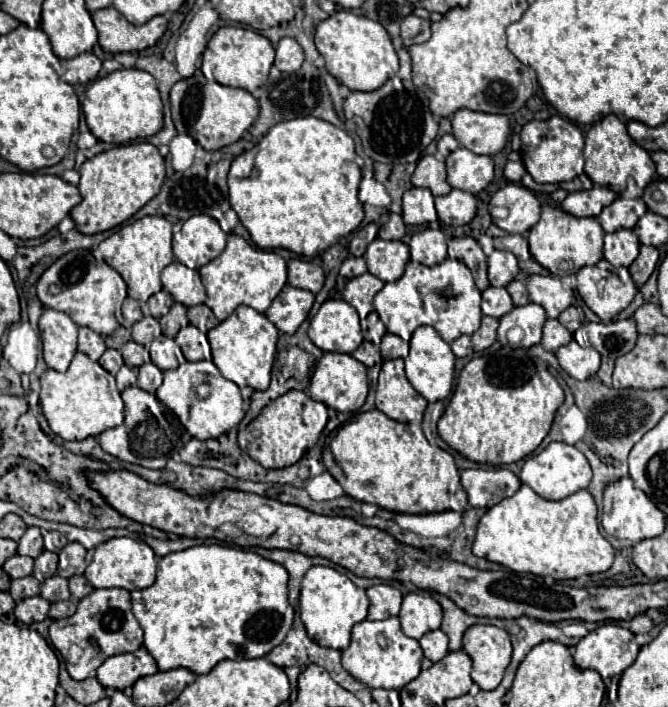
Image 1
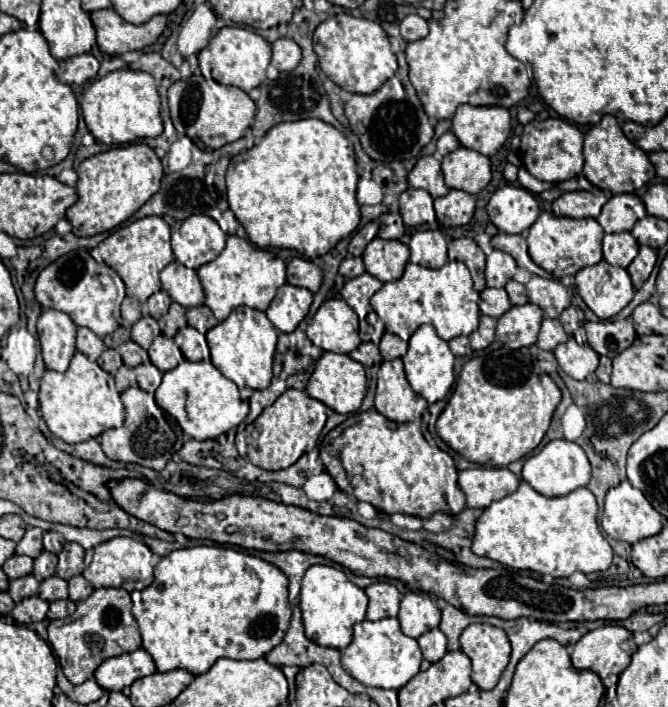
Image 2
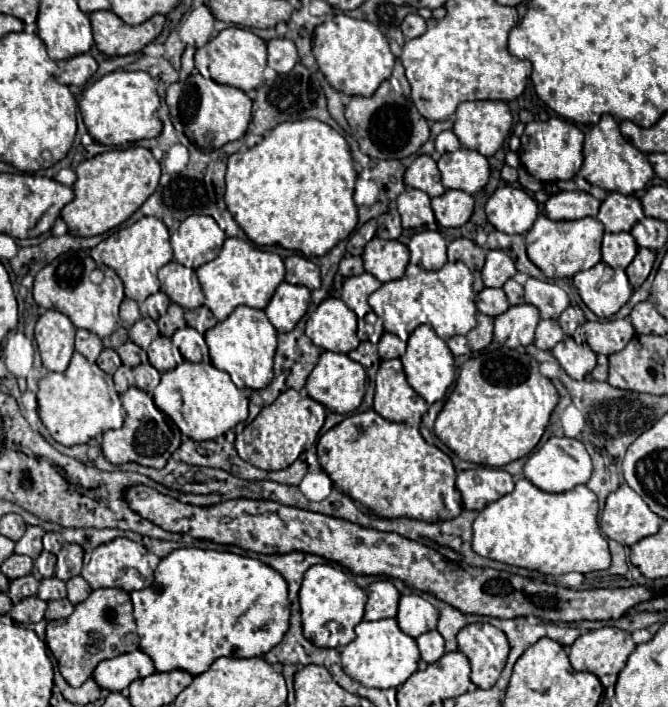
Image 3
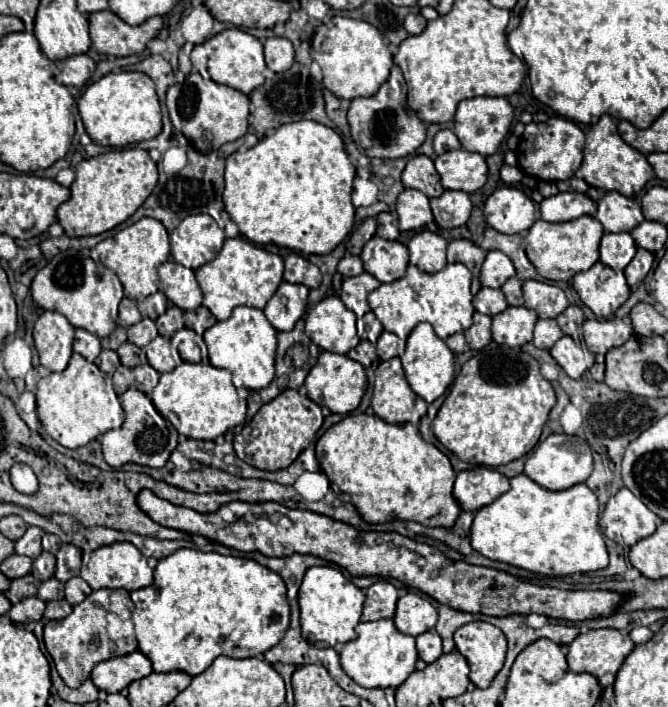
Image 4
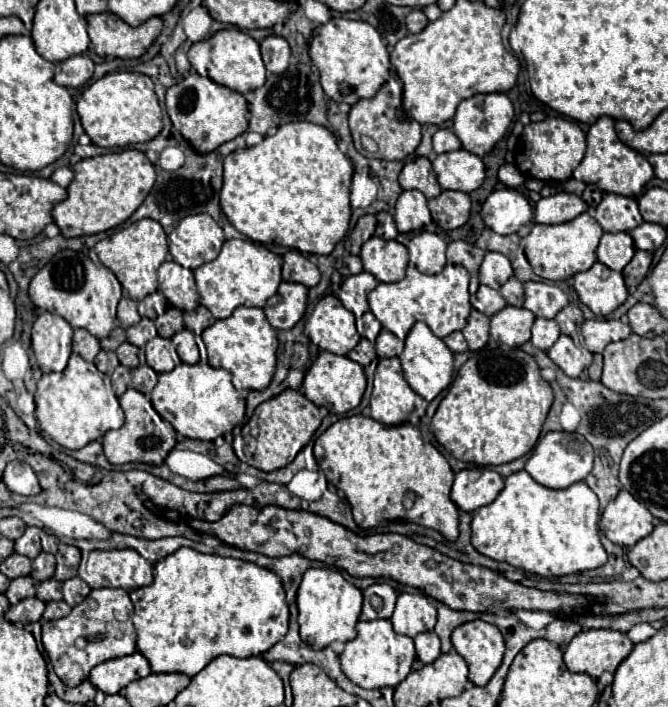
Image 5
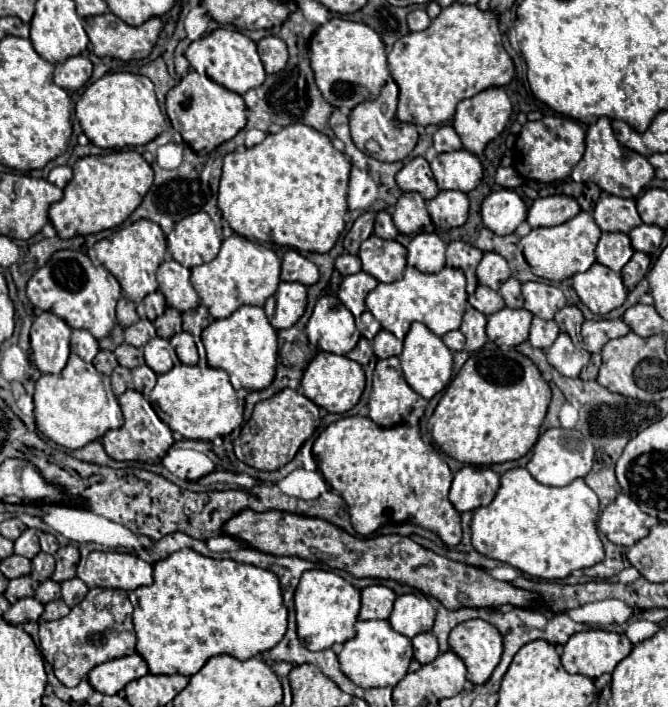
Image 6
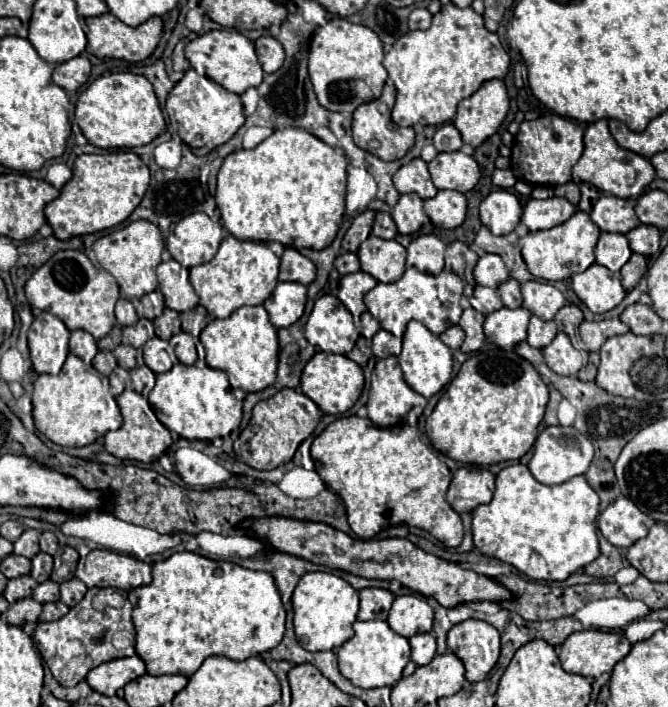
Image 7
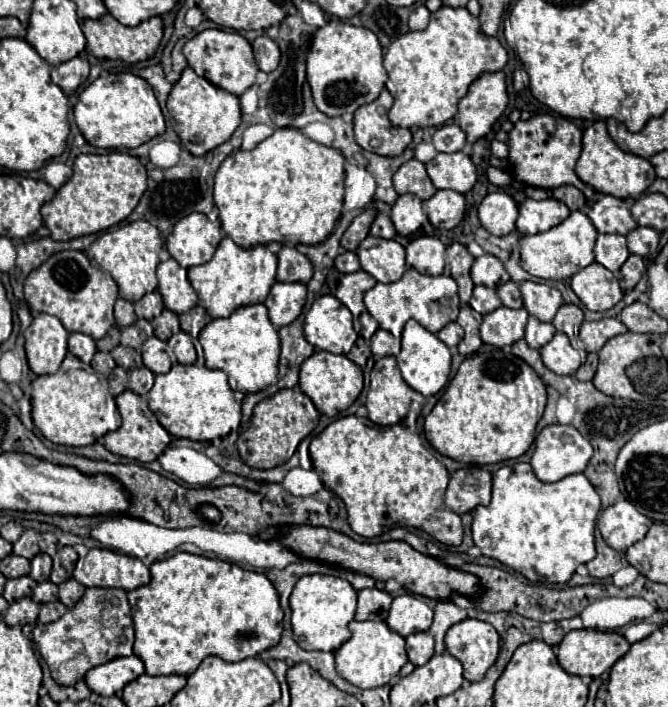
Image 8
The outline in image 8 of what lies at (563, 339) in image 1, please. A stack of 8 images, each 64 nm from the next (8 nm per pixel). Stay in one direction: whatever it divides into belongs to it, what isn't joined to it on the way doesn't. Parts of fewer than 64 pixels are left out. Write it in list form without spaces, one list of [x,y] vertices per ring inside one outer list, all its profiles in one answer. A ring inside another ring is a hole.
[[[534,316],[528,318],[528,324],[526,324],[526,336],[524,336],[526,342],[528,342],[528,346],[540,350],[542,346],[546,346],[546,344],[552,340],[554,334],[556,334],[554,324],[540,322],[540,320],[534,318]]]

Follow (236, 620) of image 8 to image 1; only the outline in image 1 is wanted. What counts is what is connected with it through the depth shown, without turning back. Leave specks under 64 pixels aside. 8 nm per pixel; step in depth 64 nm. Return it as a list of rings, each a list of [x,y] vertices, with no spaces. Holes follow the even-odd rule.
[[[200,544],[160,558],[156,582],[150,588],[132,592],[132,612],[144,630],[144,646],[154,656],[158,668],[174,670],[182,666],[194,674],[208,674],[226,658],[266,656],[286,638],[294,618],[294,608],[288,602],[288,572],[284,566],[256,552],[226,544]]]

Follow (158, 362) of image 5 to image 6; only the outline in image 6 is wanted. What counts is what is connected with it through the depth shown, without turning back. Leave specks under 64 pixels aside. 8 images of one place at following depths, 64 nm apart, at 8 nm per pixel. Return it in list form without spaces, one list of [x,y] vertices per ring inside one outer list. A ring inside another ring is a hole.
[[[152,338],[146,346],[144,346],[144,358],[146,364],[156,372],[156,374],[164,374],[175,365],[172,356],[176,356],[176,364],[180,361],[178,356],[171,346],[169,340],[164,338]]]

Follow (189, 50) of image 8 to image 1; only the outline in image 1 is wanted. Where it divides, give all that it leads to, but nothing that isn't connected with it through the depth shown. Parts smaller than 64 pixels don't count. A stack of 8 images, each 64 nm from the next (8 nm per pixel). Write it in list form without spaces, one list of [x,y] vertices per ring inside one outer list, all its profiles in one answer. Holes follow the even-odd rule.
[[[224,26],[210,38],[201,63],[201,72],[208,80],[216,78],[215,81],[224,86],[236,86],[254,92],[258,86],[262,86],[268,80],[270,68],[274,64],[274,56],[276,52],[272,48],[272,42],[266,36],[250,28]]]

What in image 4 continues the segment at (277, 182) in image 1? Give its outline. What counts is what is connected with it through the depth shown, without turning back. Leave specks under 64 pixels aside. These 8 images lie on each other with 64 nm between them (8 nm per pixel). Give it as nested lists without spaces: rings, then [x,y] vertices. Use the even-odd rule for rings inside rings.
[[[314,120],[282,124],[272,136],[262,138],[248,150],[238,150],[226,158],[224,208],[238,224],[240,232],[254,244],[278,244],[304,256],[330,254],[354,226],[352,182],[356,170],[346,154],[342,138],[330,128]]]

